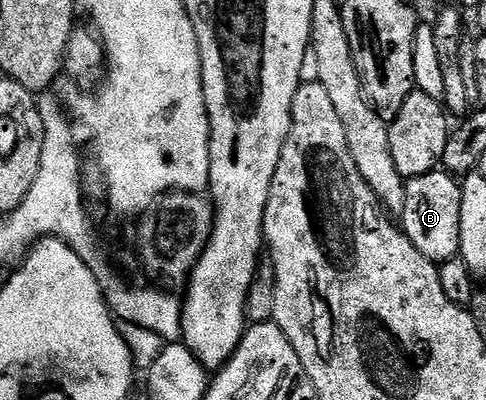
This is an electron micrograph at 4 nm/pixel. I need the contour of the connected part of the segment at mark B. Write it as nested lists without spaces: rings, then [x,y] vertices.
[[[448,171],[408,178],[399,225],[406,239],[427,260],[440,263],[458,256],[461,251],[461,187],[458,178]]]

